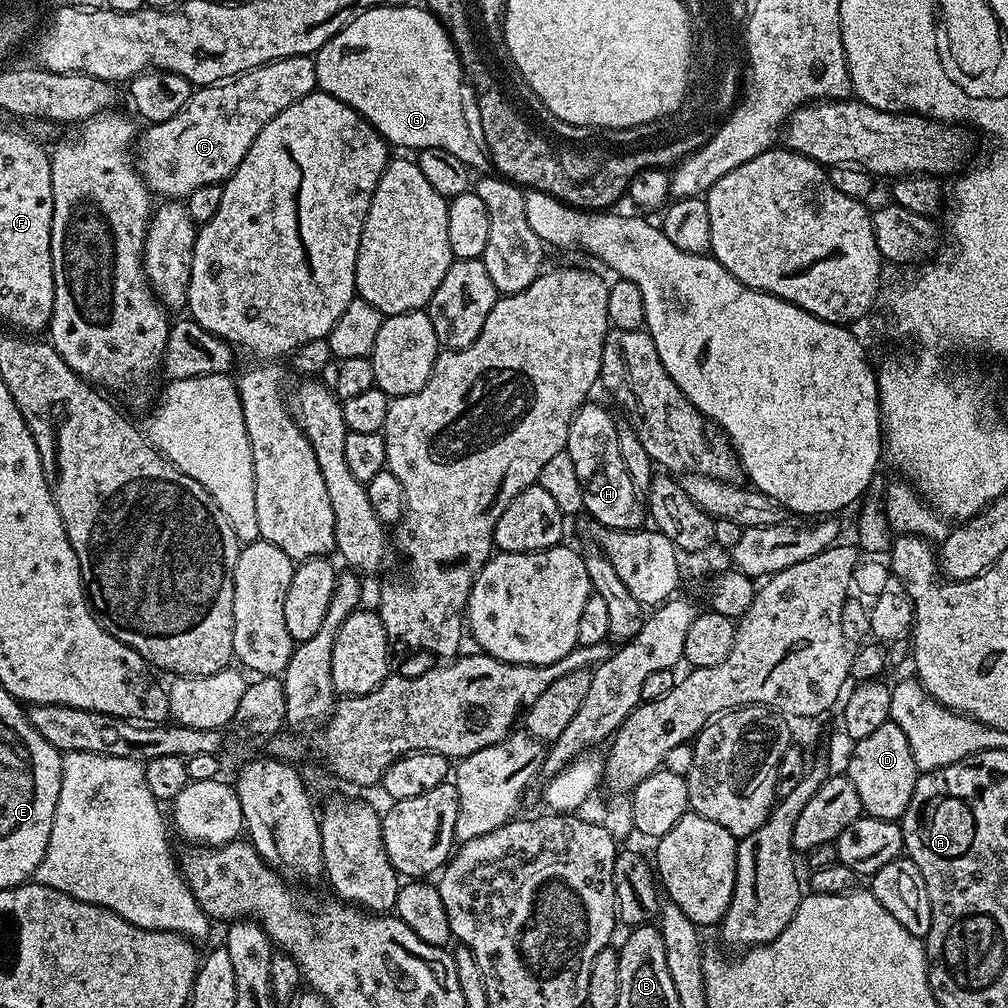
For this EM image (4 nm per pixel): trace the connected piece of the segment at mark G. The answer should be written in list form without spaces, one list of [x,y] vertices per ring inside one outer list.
[[[397,2],[393,8],[368,8],[365,12],[359,12],[348,25],[342,30],[338,30],[338,34],[334,34],[334,38],[330,38],[324,45],[314,54],[316,61],[316,86],[319,91],[330,94],[334,98],[338,98],[346,106],[350,106],[359,114],[366,122],[370,122],[370,126],[374,126],[374,130],[383,140],[387,140],[389,145],[400,148],[413,148],[419,150],[422,148],[437,148],[438,150],[450,150],[450,154],[455,154],[457,158],[462,158],[462,162],[467,164],[469,169],[476,168],[487,169],[490,164],[489,157],[486,155],[486,149],[482,143],[481,137],[477,135],[468,125],[468,116],[464,113],[464,88],[466,92],[466,77],[460,66],[460,55],[456,52],[456,48],[452,44],[452,40],[448,36],[440,21],[428,11],[427,7],[420,6],[415,8],[412,4],[404,4]]]

